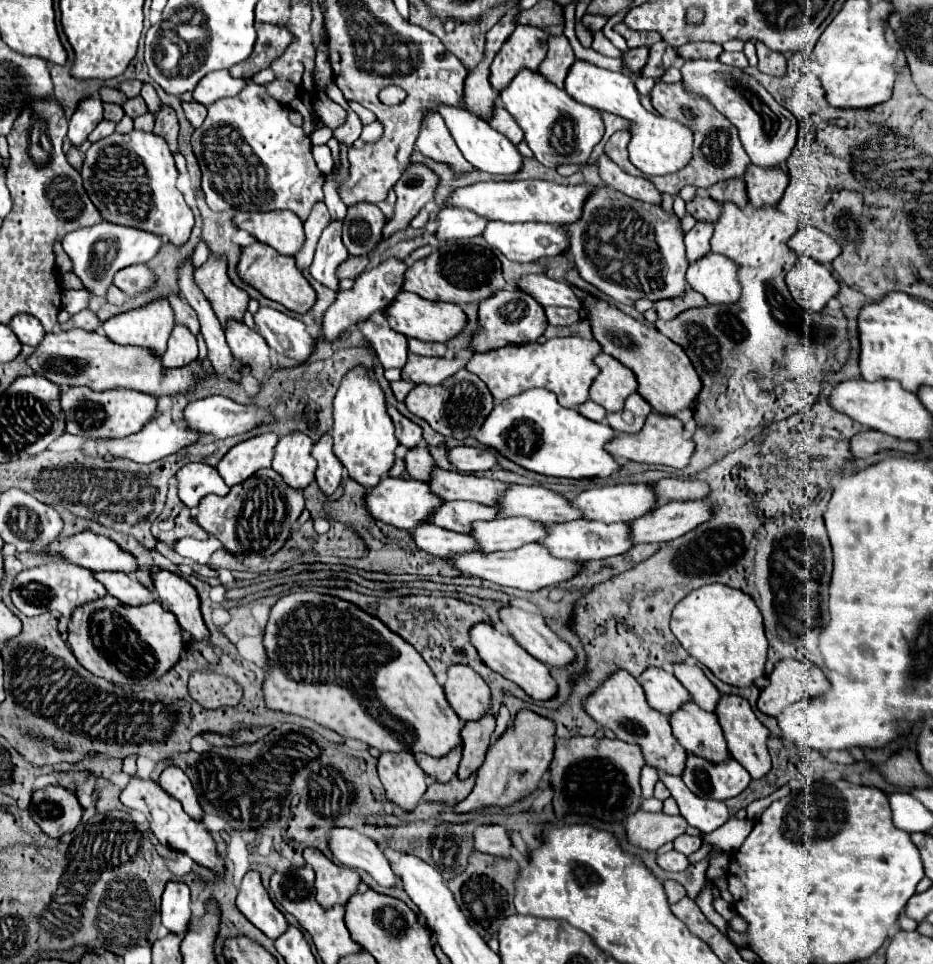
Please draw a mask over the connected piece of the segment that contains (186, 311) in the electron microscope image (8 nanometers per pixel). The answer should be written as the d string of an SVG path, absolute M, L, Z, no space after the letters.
M173 292L173 298L169 298L173 310L175 310L175 324L185 324L193 334L199 334L199 322L197 314L193 314L193 308L181 298L177 292Z

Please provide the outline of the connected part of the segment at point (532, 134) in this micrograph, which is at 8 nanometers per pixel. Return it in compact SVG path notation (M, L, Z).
M521 70L511 84L501 90L503 108L515 118L525 134L525 142L533 150L533 156L543 166L559 166L565 162L585 162L591 150L601 142L605 134L603 120L591 106L581 106L573 102L563 88L557 88L537 70Z

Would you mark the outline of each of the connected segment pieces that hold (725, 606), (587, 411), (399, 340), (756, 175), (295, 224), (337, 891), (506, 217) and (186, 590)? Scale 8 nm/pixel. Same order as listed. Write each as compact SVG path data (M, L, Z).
M717 582L691 590L673 608L671 632L693 658L731 686L743 688L753 684L755 678L763 676L769 650L763 616L755 600L743 590L721 586Z
M591 400L583 402L583 404L579 406L579 412L581 412L585 418L595 420L595 422L603 422L603 420L605 420L605 414L607 414L599 404L595 404L595 402L591 402Z
M371 320L359 322L357 328L363 332L363 336L371 342L375 348L383 368L401 368L405 366L407 358L407 338L397 334L395 330L387 326L373 326Z
M747 166L745 172L747 182L747 194L751 206L765 206L765 204L777 204L789 186L789 174L785 168L773 168L773 170L761 170L761 166Z
M291 210L235 212L235 224L285 256L295 256L305 244L303 222Z
M305 848L303 858L315 870L317 902L321 906L325 908L335 906L335 904L345 906L345 902L357 892L361 878L355 870L335 864L317 848Z
M503 180L503 182L477 182L471 186L457 188L447 200L447 206L467 208L487 220L501 222L547 222L547 224L571 224L581 216L589 186L563 186L545 180Z
M153 570L153 582L159 594L159 602L165 610L177 616L183 630L193 634L195 640L207 642L209 628L201 614L201 600L197 600L197 590L181 576L167 570Z

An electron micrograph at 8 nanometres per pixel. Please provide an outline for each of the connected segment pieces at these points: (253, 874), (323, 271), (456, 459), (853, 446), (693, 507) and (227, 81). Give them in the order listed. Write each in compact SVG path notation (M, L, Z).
M249 870L245 874L237 894L237 908L271 940L279 938L287 930L287 920L271 902L257 870Z
M329 220L325 230L321 232L315 260L309 268L311 276L315 280L319 280L321 284L325 284L333 290L339 290L339 286L337 286L339 280L335 276L335 270L349 256L349 252L345 250L345 246L341 242L341 228L343 228L343 220Z
M455 446L447 452L449 462L459 470L459 472L479 472L479 470L491 470L497 460L491 450L483 448L471 448L471 446Z
M861 430L849 440L849 452L855 458L867 458L879 450L899 450L899 452L917 452L917 444L909 440L899 440L879 430Z
M703 500L695 502L669 502L657 506L647 516L629 522L629 534L633 534L633 544L639 542L669 542L675 540L711 514L711 508Z
M215 70L201 78L201 82L193 90L193 98L205 106L213 104L219 98L235 96L247 86L247 78L233 78L229 70Z

